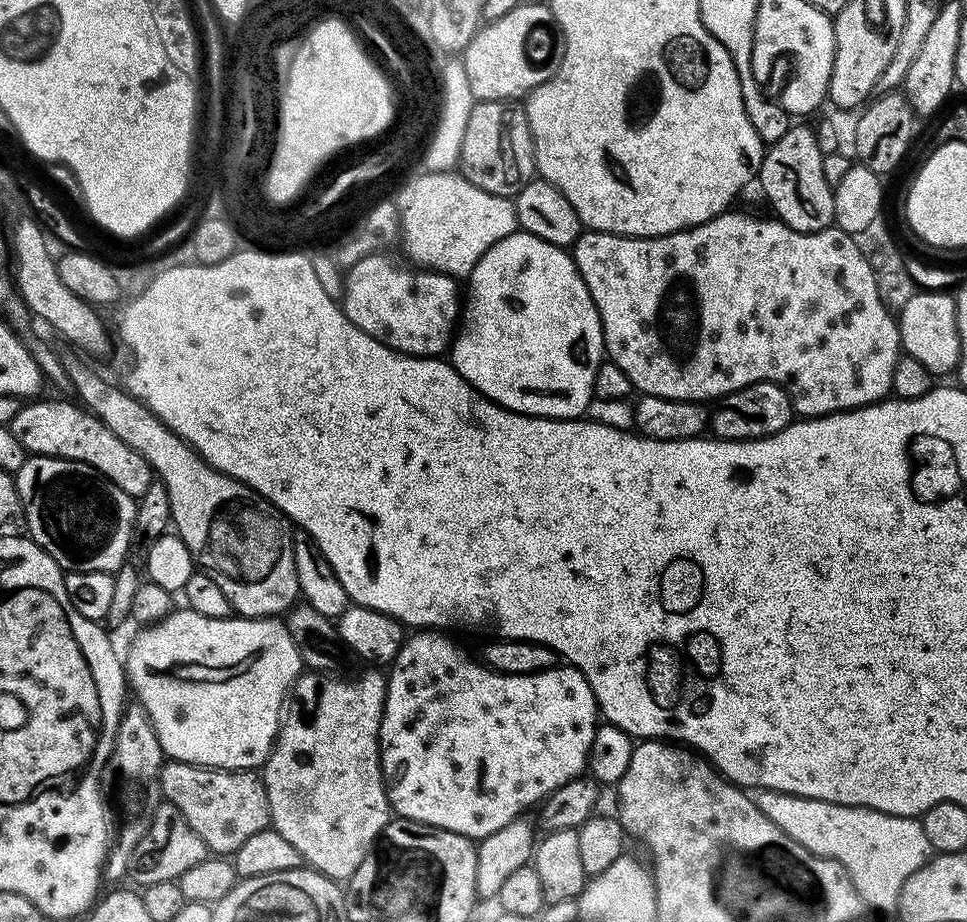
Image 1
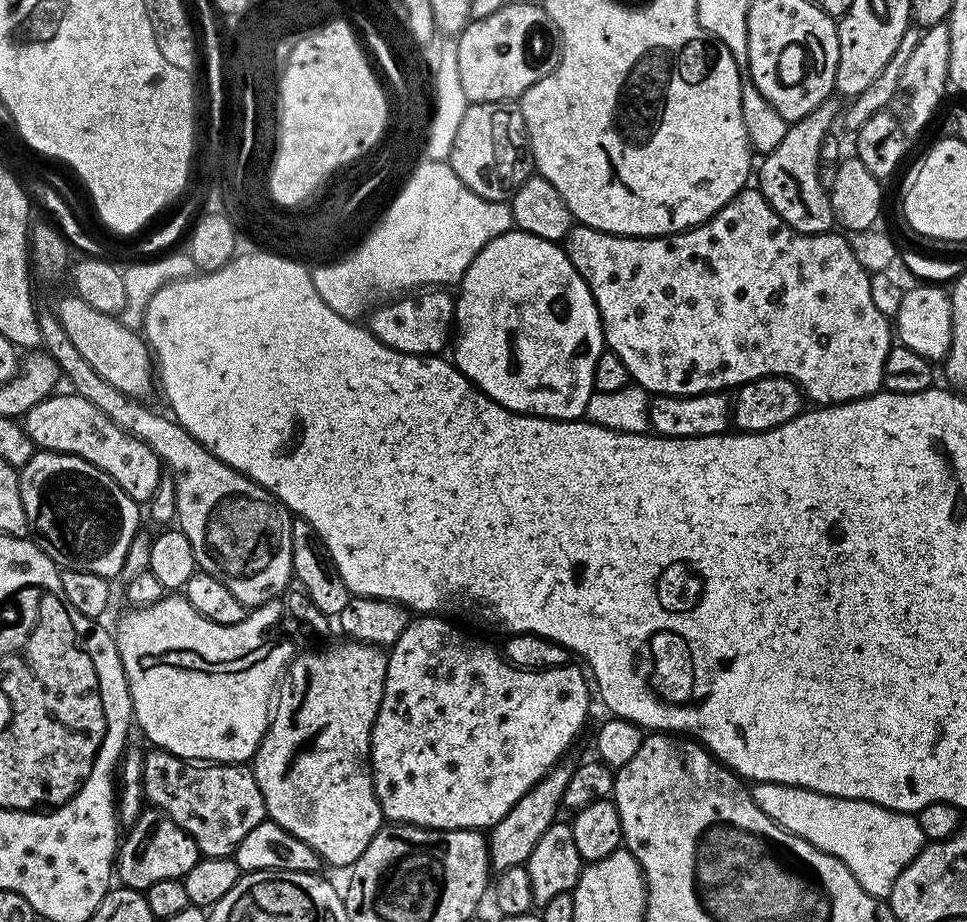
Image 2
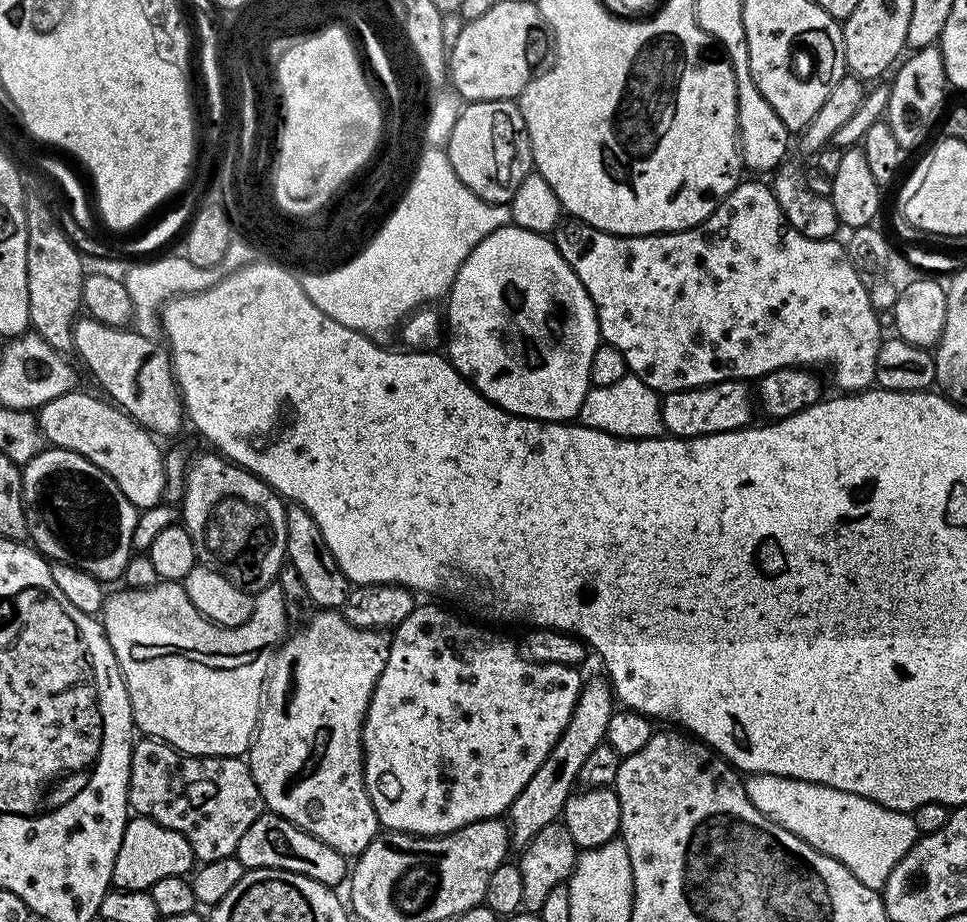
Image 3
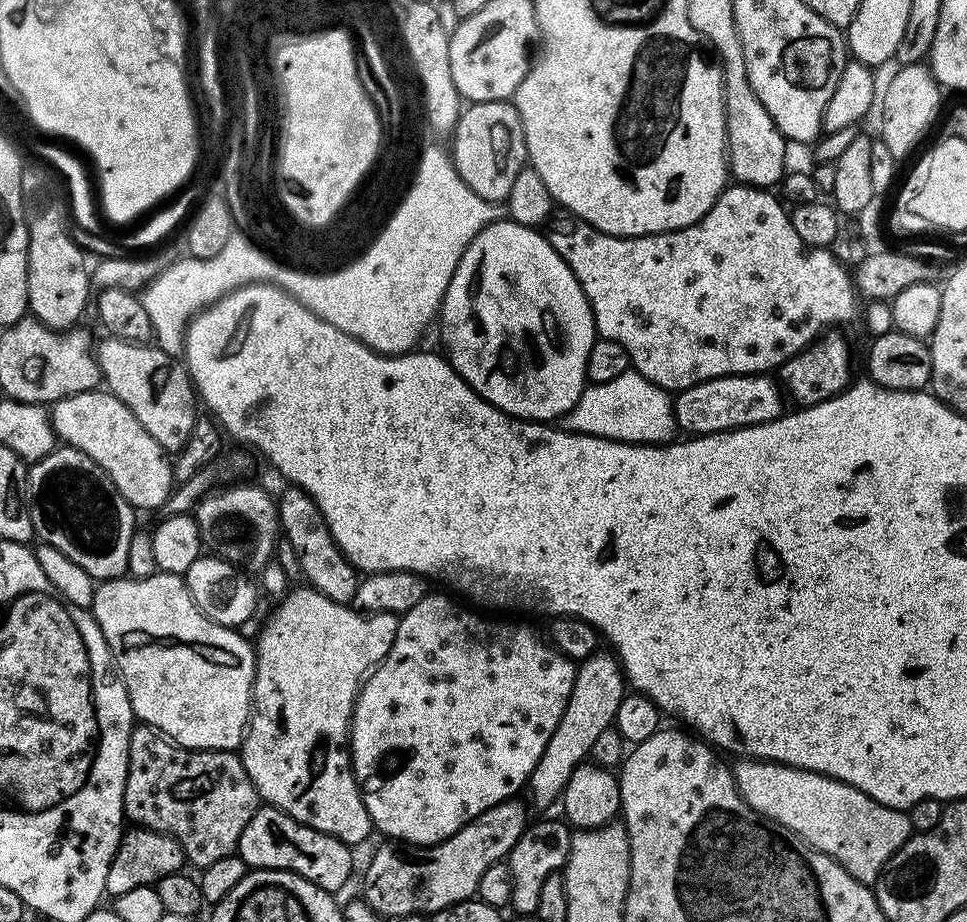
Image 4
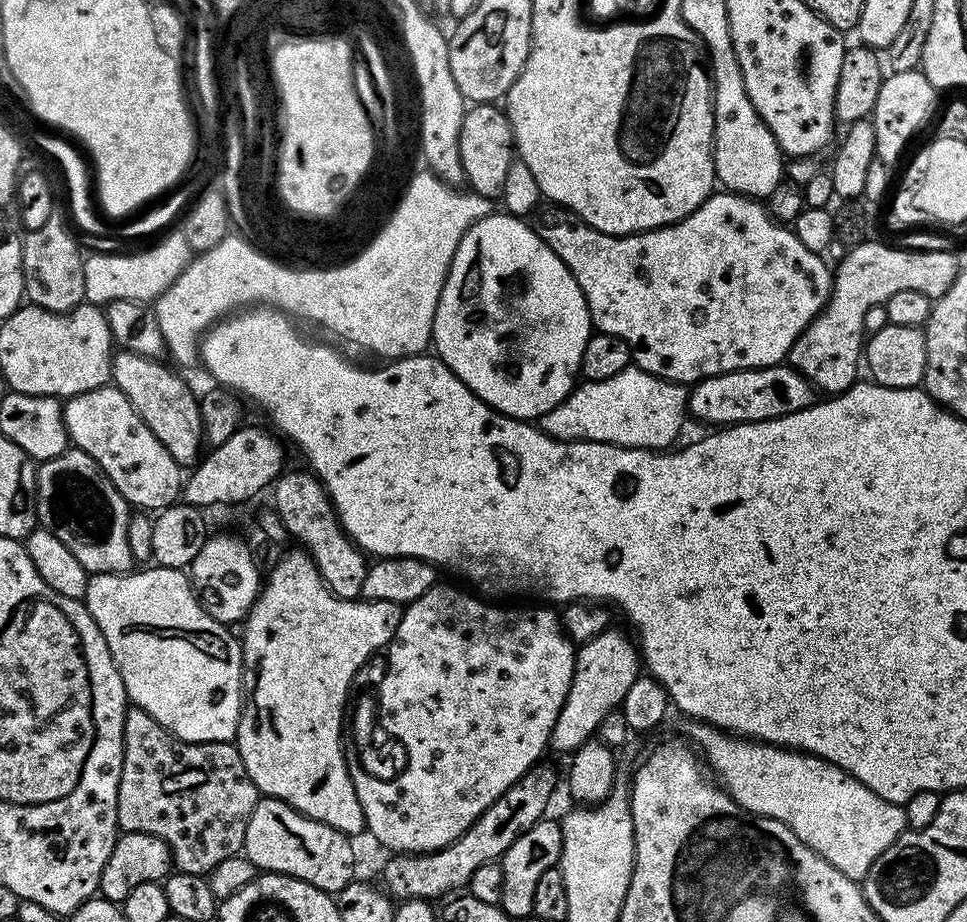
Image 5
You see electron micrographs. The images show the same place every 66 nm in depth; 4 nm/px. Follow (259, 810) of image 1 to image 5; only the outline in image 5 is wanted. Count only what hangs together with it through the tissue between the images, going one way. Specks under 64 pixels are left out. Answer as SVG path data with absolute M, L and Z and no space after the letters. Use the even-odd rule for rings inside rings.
M135 706L129 707L124 723L124 761L122 762L122 778L118 782L118 818L116 827L121 833L141 832L142 834L154 834L162 838L162 842L168 844L168 849L172 852L172 862L175 871L186 874L198 874L207 877L208 873L218 866L218 862L231 856L241 855L244 851L244 839L246 838L246 826L250 826L250 814L254 814L254 806L262 799L262 793L254 786L250 774L246 774L246 766L242 766L242 754L238 754L235 743L229 742L206 742L205 744L188 744L185 740L178 739L174 734L170 734L146 710Z

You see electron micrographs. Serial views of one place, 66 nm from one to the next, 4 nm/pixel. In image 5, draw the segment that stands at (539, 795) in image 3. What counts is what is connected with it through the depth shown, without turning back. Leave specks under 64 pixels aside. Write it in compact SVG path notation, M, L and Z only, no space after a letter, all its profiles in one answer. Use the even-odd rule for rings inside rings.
M612 626L608 631L598 634L598 638L590 638L590 642L576 648L574 678L548 739L551 751L566 754L578 751L584 743L599 733L602 718L621 707L630 686L642 675L639 647L637 641L629 636Z

